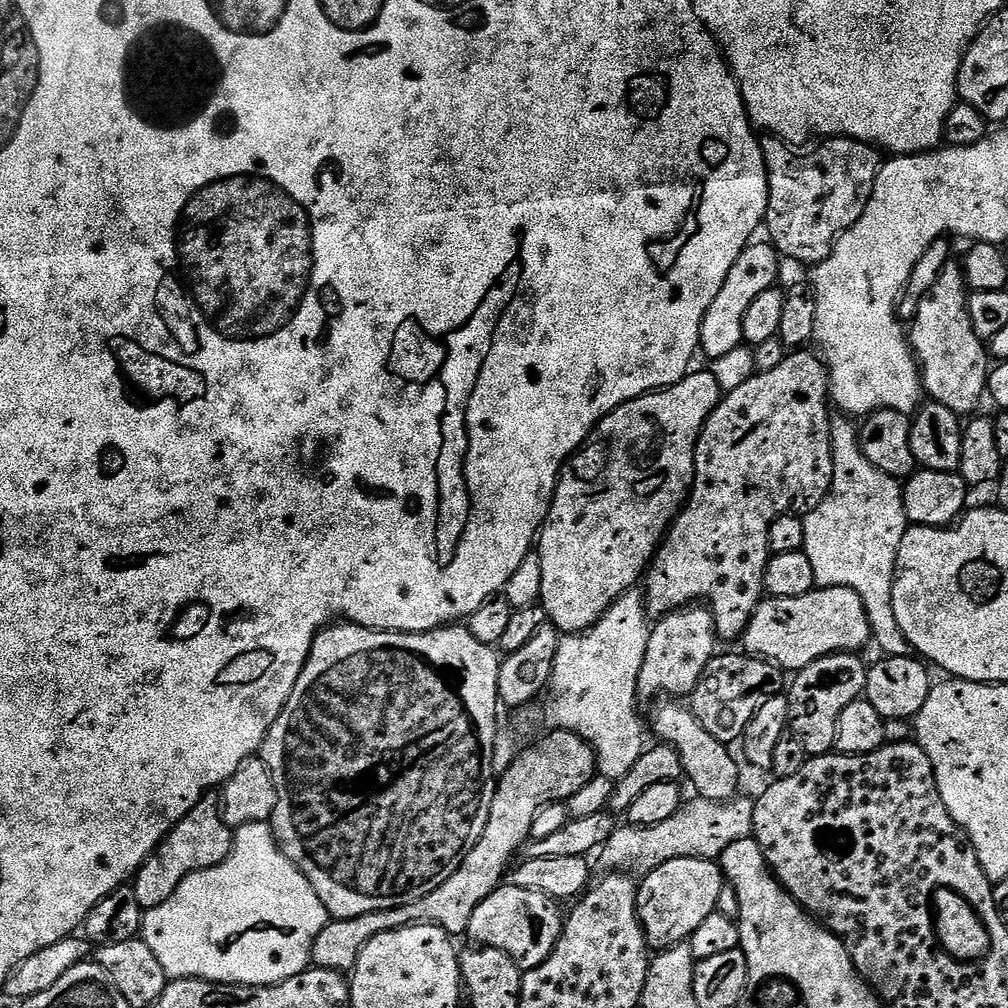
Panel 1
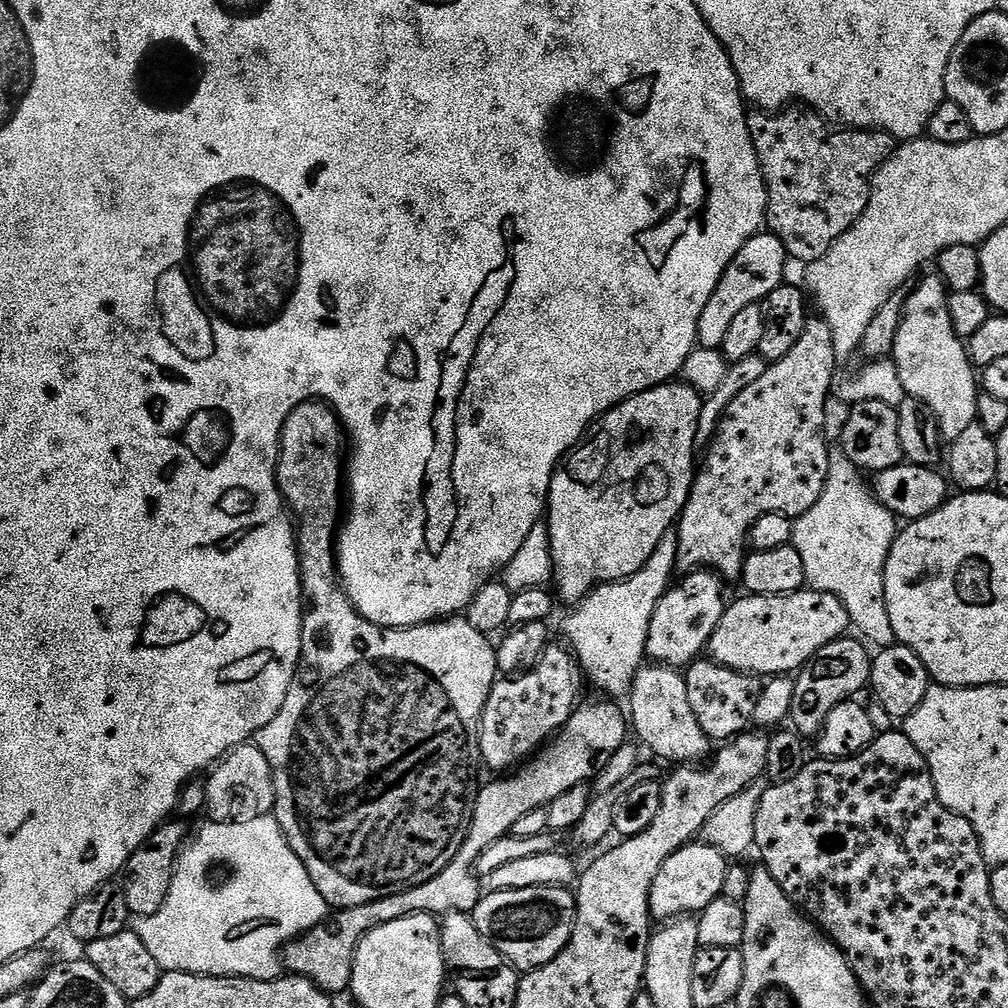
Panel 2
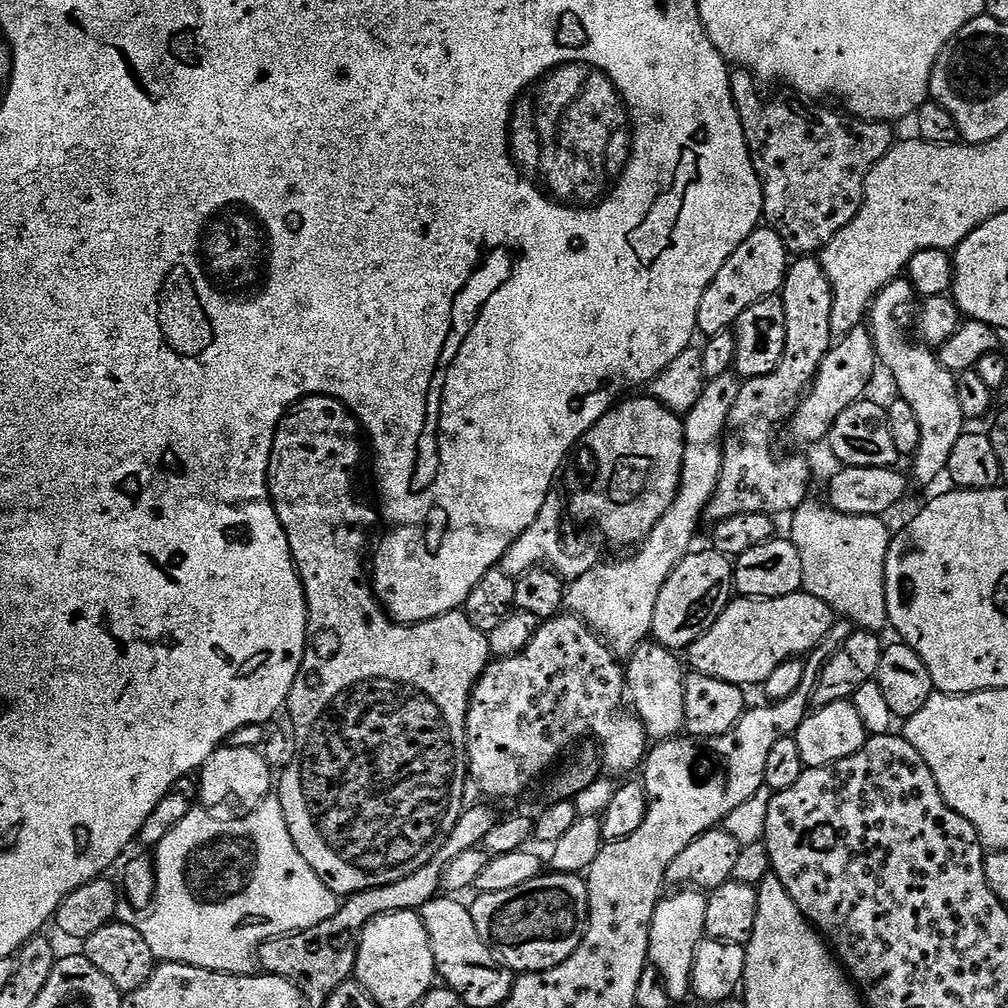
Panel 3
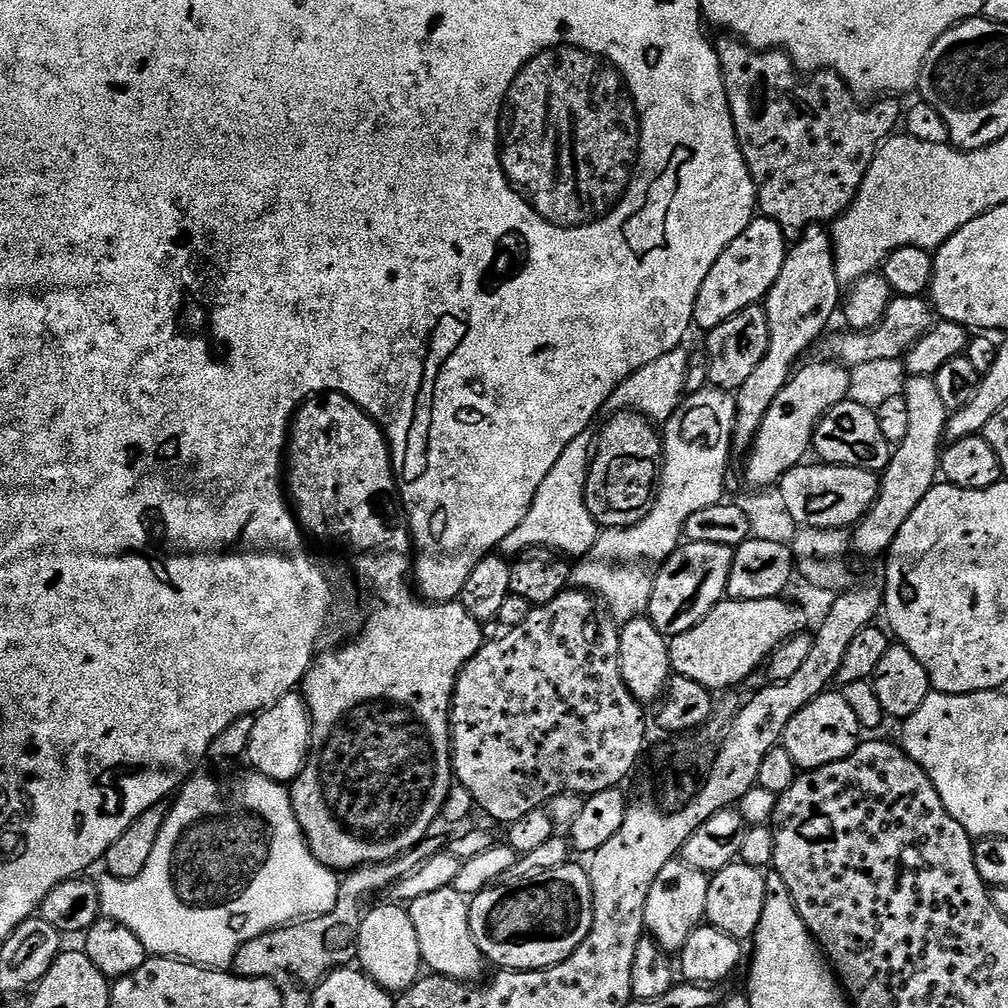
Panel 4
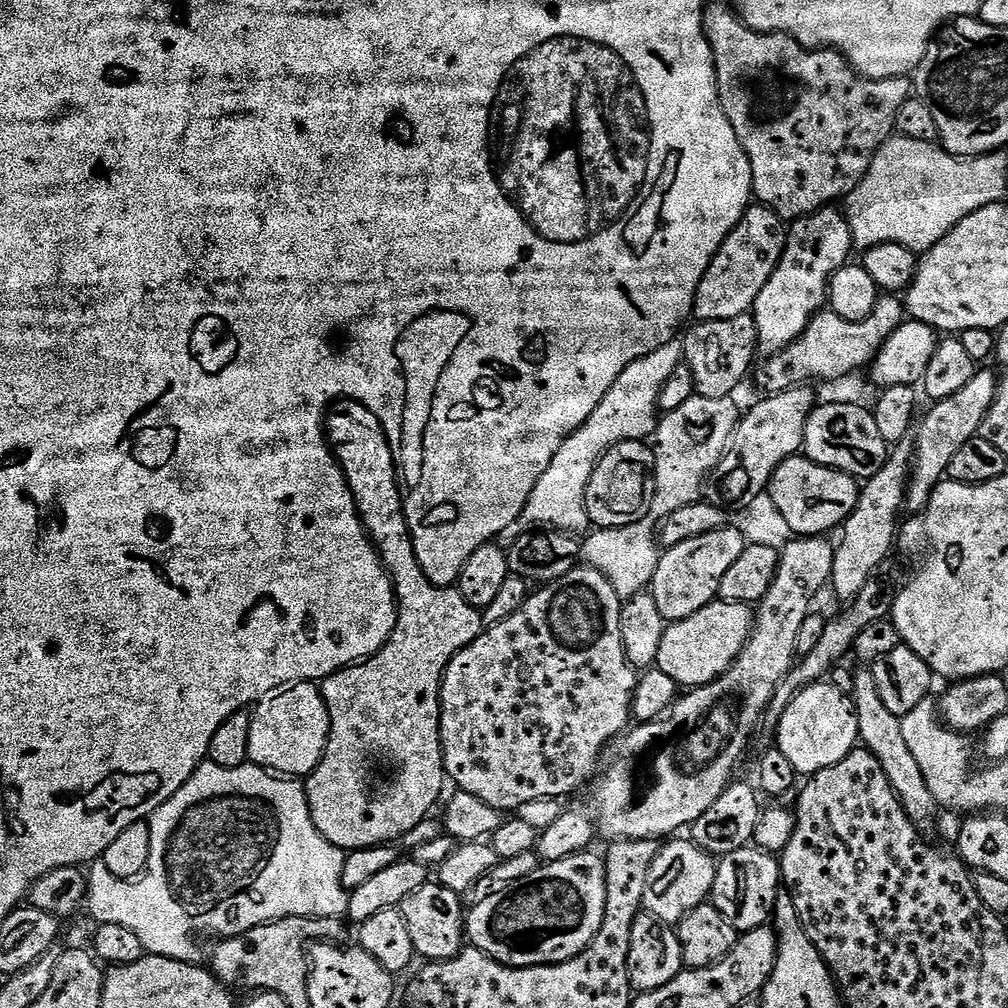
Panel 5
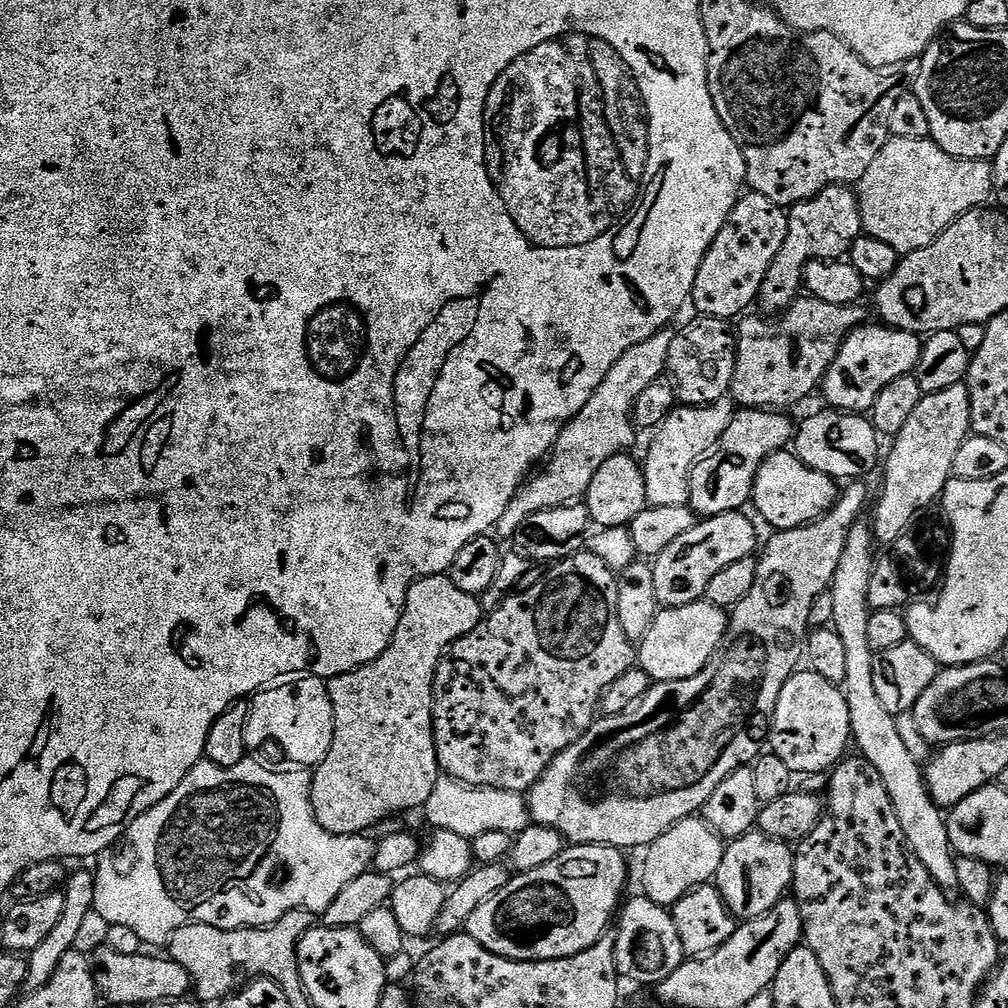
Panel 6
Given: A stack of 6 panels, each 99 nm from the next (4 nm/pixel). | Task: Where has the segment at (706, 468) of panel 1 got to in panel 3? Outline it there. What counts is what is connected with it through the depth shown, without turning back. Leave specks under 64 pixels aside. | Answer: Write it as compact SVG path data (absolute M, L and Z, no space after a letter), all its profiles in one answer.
M796 258L788 265L788 273L784 275L784 286L782 289L782 299L786 306L786 350L782 362L770 374L766 374L762 378L754 378L753 380L744 380L740 385L740 393L734 402L734 406L728 415L728 427L724 430L724 461L722 462L722 470L718 478L718 486L714 490L714 494L708 503L708 511L706 513L709 521L715 522L718 520L725 520L734 514L754 514L755 512L762 512L765 514L777 514L776 512L785 512L791 514L809 499L808 496L808 483L812 480L812 468L800 456L776 456L776 452L772 449L772 435L776 432L776 427L780 423L783 425L785 422L791 421L792 415L800 407L801 400L804 399L805 392L808 391L812 379L816 376L817 370L820 368L822 358L826 358L828 349L834 343L834 329L832 327L832 287L824 273L824 267L820 264L819 259L816 258Z

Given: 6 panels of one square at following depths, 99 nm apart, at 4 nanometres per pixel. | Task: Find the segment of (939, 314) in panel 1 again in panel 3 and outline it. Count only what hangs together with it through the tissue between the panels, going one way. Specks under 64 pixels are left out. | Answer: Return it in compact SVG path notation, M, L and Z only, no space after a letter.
M907 279L892 280L872 302L870 331L883 371L885 368L892 375L892 380L900 391L897 392L899 399L908 403L918 418L920 441L916 455L910 460L911 479L915 483L917 480L920 484L932 484L939 476L943 477L947 473L950 450L954 450L954 442L958 442L958 438L964 435L966 421L956 401L956 376L941 366L939 355L931 347L920 342L911 344L903 326L900 325L900 304L913 299L913 296Z

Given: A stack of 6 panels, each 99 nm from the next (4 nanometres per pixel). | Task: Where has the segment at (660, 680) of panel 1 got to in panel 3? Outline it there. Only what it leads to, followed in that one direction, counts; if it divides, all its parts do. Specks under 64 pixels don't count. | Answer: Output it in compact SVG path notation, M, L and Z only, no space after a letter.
M693 550L687 558L678 562L676 569L666 578L662 594L654 606L654 622L651 639L664 648L686 650L722 614L726 605L734 599L734 564L721 552Z

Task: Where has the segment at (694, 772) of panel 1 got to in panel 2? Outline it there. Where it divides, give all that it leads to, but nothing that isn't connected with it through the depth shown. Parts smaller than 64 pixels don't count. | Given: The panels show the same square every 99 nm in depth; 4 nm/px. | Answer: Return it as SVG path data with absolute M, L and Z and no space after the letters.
M645 663L632 684L631 700L631 731L654 755L661 756L664 760L673 760L673 765L676 766L700 762L709 755L710 741L702 726L698 726L698 718L694 718L683 671L670 668L666 664Z

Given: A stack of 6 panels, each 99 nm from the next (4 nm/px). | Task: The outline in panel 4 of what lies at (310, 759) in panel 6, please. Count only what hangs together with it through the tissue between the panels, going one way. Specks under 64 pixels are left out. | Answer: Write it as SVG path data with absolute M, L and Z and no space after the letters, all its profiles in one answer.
M288 693L257 715L254 730L246 753L253 768L268 780L291 783L304 768L308 749L311 748L311 716L308 705L299 693Z

